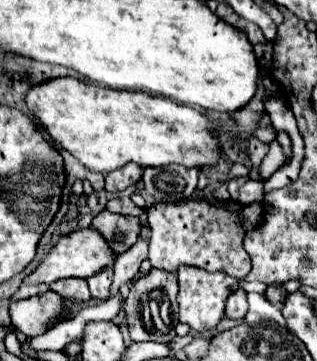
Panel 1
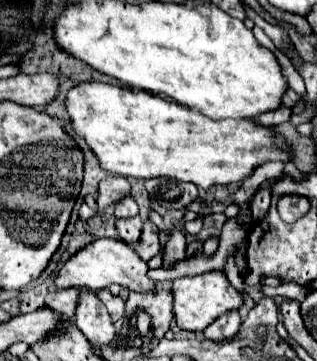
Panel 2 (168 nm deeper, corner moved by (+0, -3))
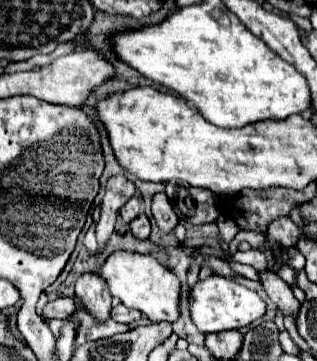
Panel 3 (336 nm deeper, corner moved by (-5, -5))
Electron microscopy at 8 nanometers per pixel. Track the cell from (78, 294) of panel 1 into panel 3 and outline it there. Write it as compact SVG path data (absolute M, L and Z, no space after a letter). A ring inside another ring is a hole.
M57 298L53 302L47 302L43 308L43 318L47 320L65 319L76 311L73 298Z

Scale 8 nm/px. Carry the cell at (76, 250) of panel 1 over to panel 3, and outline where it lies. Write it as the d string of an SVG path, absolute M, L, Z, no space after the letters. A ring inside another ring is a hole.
M127 250L113 252L101 266L101 276L107 280L111 296L119 298L127 308L143 312L151 322L175 322L179 320L181 280L161 262L149 254L133 254Z

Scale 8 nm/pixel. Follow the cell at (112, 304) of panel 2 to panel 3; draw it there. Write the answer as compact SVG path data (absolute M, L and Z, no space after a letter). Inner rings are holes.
M119 304L119 306L115 306L115 308L111 310L111 318L113 318L115 322L121 322L121 324L133 324L133 322L137 322L141 316L143 316L141 312L131 310L131 308L123 306L123 304Z

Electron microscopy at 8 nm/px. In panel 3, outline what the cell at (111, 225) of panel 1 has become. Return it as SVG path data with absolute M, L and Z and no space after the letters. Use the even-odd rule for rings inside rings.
M139 214L129 226L133 230L133 236L137 236L139 240L147 240L151 234L151 224L149 224L149 218L145 214Z

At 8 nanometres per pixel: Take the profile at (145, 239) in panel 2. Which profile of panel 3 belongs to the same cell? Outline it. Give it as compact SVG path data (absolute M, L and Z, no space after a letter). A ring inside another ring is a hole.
M157 192L157 194L153 196L153 208L151 208L151 210L153 210L153 218L157 220L157 226L159 226L161 230L171 232L171 230L175 228L177 216L173 214L173 208L171 208L165 192Z

